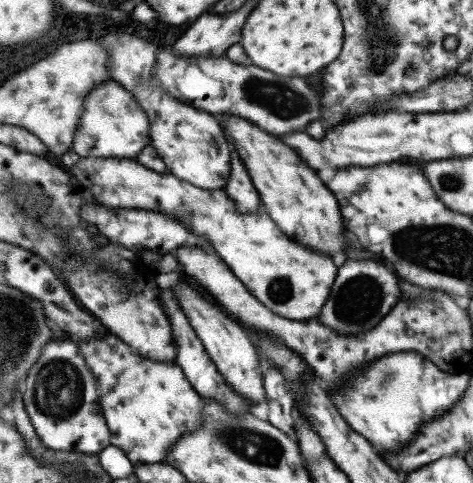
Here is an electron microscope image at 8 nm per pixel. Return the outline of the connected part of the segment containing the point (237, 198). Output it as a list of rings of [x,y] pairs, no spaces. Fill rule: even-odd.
[[[233,149],[231,154],[233,154],[232,173],[225,188],[227,196],[235,203],[239,213],[243,213],[243,215],[255,213],[263,207],[259,191],[255,188],[239,151]]]

